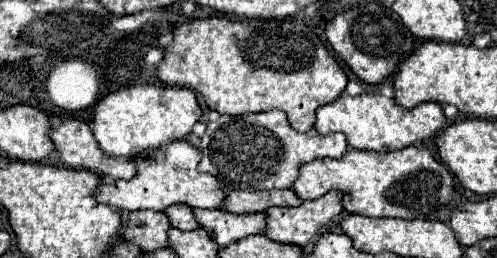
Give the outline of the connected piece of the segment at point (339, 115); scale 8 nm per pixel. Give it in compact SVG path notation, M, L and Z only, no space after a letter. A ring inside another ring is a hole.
M341 94L339 100L329 102L321 106L315 118L315 130L319 134L331 134L331 132L341 132L347 136L347 144L357 150L373 150L373 152L389 152L389 150L399 150L405 146L411 146L421 140L433 138L443 126L445 126L445 116L441 110L441 104L437 102L425 102L419 104L411 110L395 104L395 100L385 98L381 94L359 94L359 96L349 96Z

